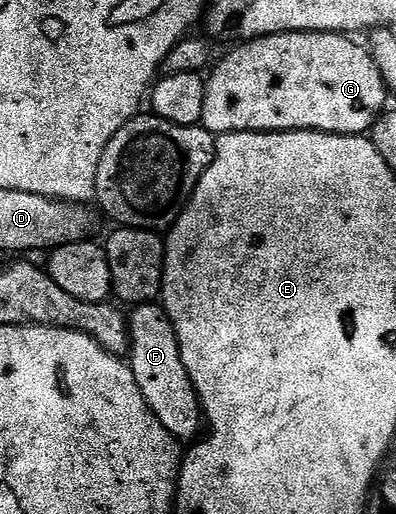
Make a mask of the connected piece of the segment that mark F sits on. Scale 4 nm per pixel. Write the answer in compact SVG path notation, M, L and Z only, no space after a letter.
M160 303L139 304L127 316L127 363L153 417L166 428L174 441L198 439L203 428L201 403L181 361L175 326Z

